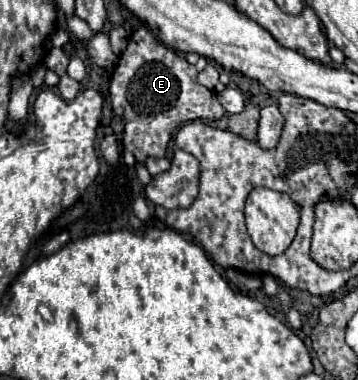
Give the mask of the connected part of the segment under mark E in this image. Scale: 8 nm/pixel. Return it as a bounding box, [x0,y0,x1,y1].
[110,27,224,163]

